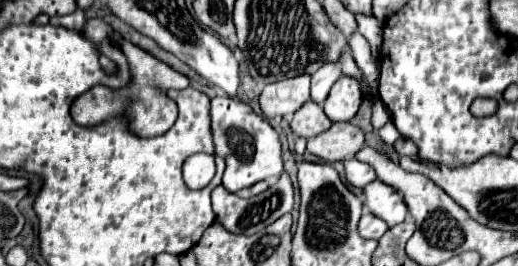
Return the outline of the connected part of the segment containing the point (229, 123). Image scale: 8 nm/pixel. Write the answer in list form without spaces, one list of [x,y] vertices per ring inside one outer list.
[[[215,96],[211,98],[211,132],[215,152],[225,158],[227,168],[223,176],[223,186],[229,192],[239,192],[243,188],[251,188],[255,182],[279,176],[283,172],[281,160],[281,142],[277,132],[263,120],[253,108],[241,100],[231,96]]]

